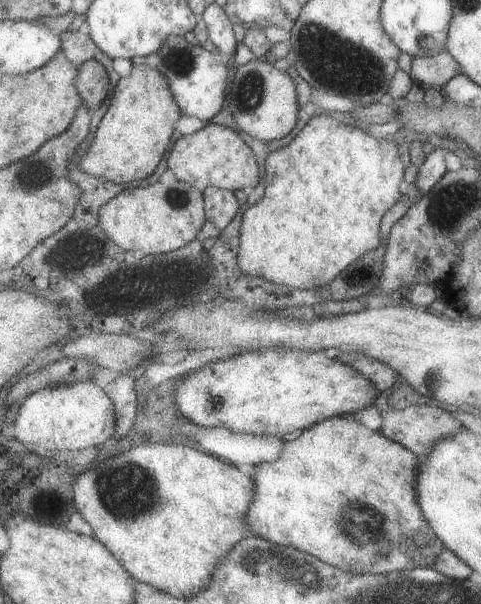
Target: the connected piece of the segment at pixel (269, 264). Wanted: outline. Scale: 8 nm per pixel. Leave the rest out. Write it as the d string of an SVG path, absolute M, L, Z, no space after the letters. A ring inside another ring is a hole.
M327 112L313 117L289 145L272 149L262 178L266 194L244 213L238 255L242 271L276 284L321 290L321 285L329 285L365 252L377 248L380 221L402 194L399 183L403 181L403 165L395 144L391 139L376 140L351 121Z

